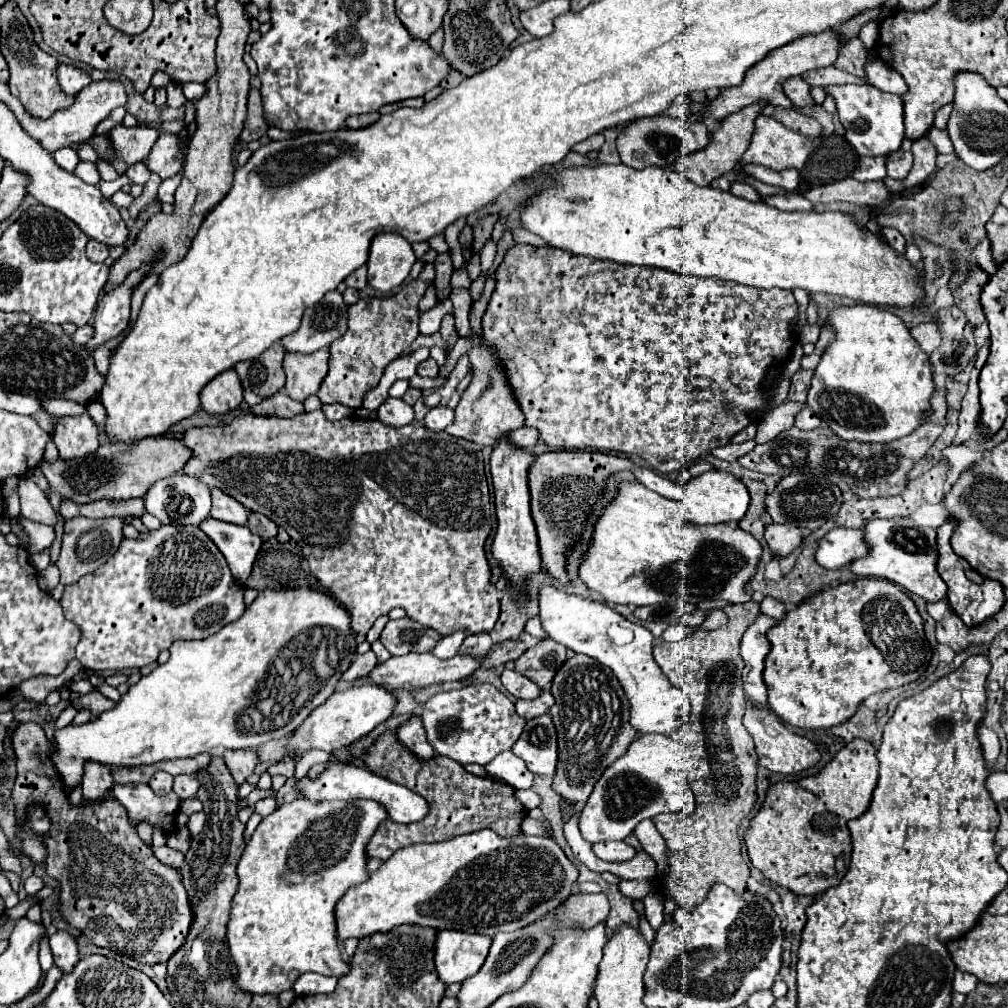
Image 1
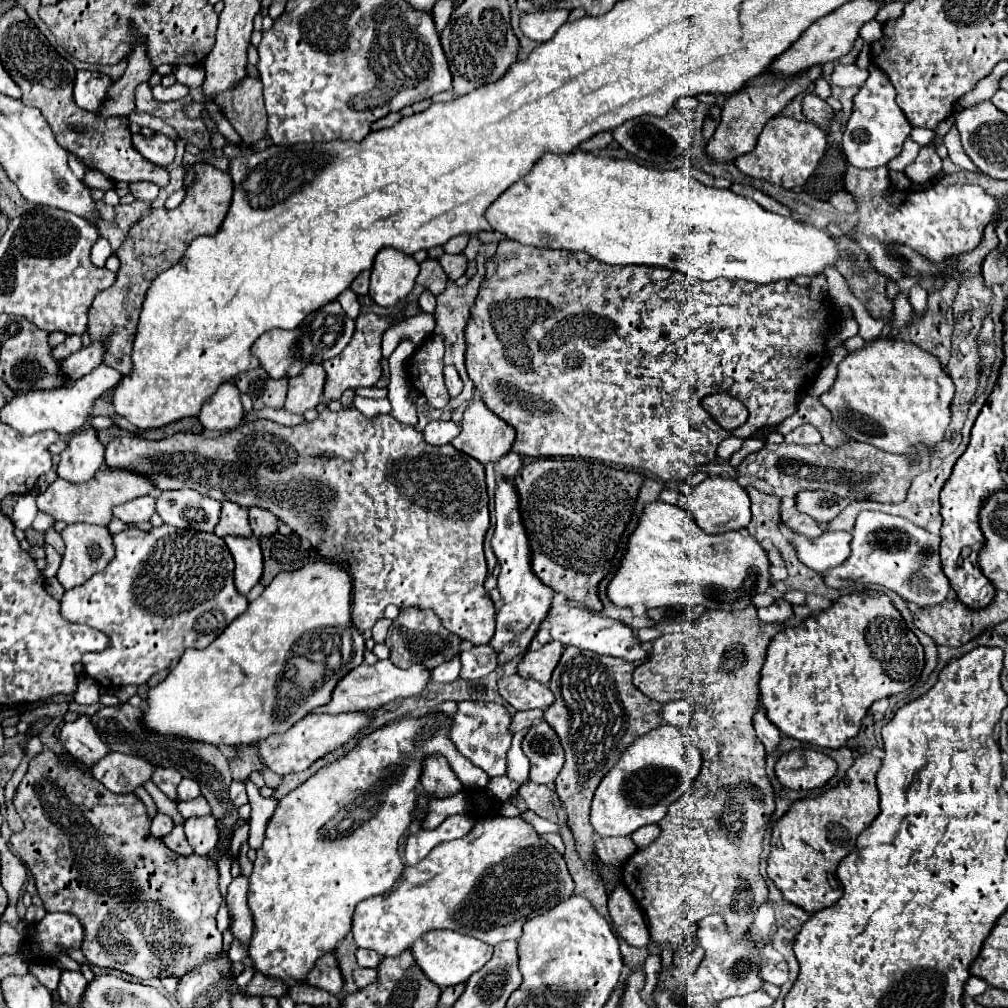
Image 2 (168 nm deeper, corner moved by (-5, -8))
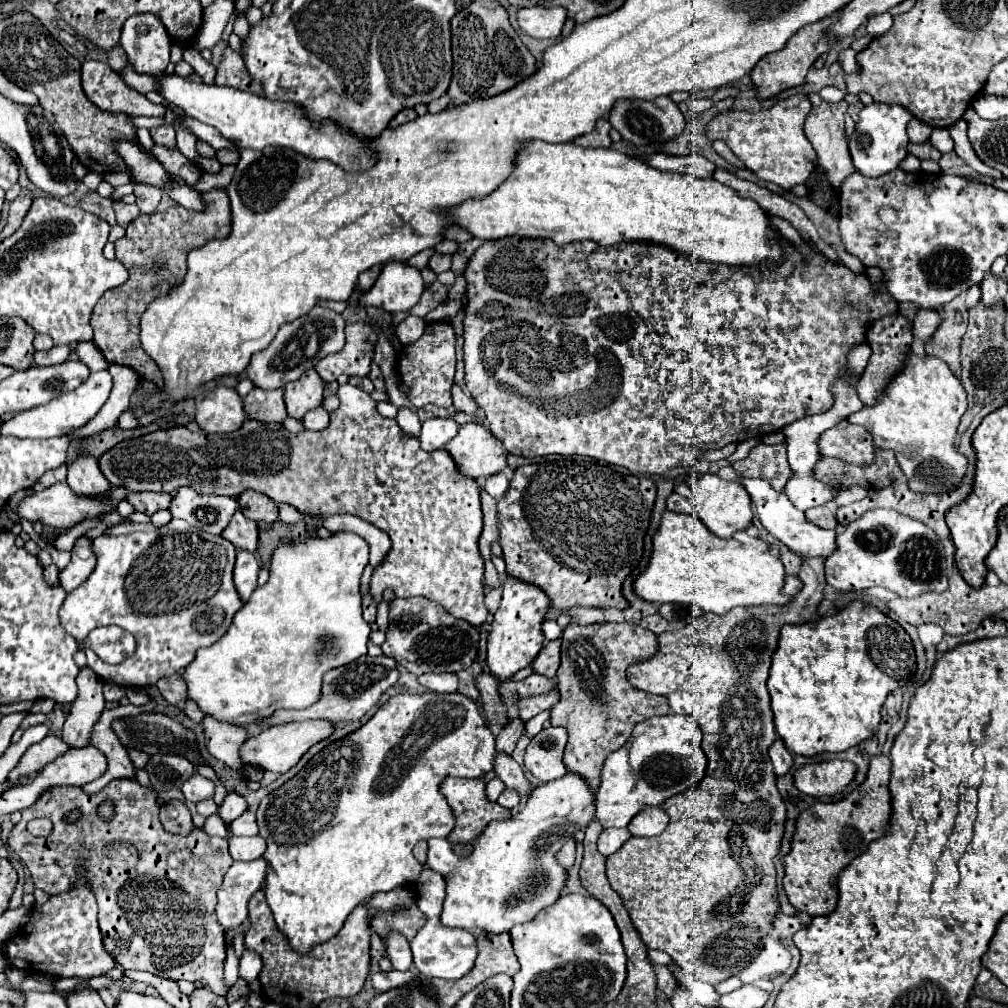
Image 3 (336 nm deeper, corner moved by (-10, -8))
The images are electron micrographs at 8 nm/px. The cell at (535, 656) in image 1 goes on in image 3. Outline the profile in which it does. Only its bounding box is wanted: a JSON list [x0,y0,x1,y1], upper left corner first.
[532,640,560,678]

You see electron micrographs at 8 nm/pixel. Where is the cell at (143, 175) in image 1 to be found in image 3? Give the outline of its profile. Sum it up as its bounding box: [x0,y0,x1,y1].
[134,186,162,214]

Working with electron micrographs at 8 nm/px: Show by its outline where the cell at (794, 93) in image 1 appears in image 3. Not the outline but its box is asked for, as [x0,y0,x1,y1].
[804,94,854,188]

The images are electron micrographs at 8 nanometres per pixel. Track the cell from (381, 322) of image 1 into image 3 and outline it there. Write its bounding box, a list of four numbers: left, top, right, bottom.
[316,322,378,384]

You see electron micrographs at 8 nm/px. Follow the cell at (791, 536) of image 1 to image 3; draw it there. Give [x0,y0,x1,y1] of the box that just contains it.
[806,506,838,530]

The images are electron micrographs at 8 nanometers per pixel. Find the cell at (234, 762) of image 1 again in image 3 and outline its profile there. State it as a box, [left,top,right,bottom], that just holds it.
[218,792,248,824]

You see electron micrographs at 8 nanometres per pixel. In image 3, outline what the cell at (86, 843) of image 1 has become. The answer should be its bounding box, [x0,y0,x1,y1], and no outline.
[8,780,232,996]

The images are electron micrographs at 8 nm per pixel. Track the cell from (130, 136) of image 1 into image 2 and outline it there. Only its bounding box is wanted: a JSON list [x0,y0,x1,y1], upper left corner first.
[133,134,175,168]

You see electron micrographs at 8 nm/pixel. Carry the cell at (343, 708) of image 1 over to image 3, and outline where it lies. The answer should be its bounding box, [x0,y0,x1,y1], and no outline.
[240,720,336,774]

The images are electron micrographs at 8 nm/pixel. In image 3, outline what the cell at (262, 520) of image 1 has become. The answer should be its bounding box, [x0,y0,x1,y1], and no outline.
[238,490,278,524]

